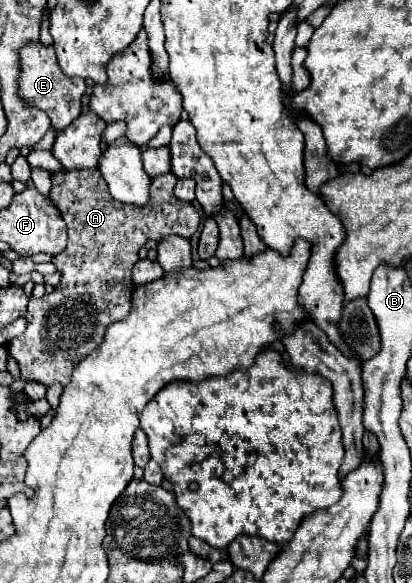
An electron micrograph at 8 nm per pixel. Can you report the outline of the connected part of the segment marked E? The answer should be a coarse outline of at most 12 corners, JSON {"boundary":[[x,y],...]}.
{"boundary":[[22,48],[22,98],[56,132],[82,112],[82,78],[62,74],[54,48]]}

